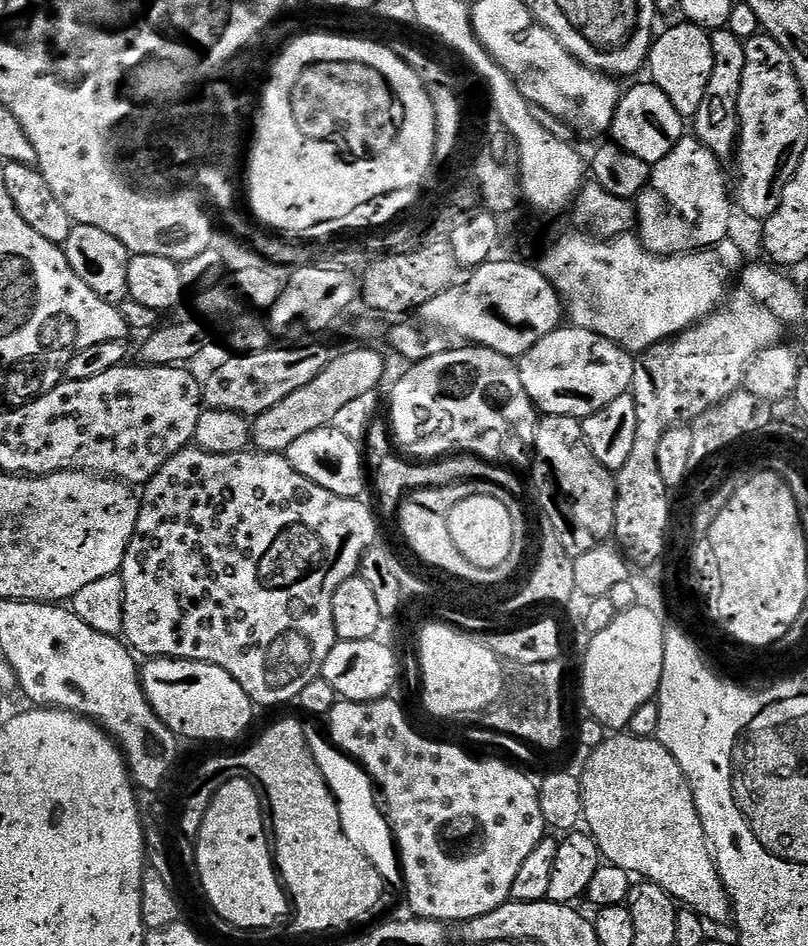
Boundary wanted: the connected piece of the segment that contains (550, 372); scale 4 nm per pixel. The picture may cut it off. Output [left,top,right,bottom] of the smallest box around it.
[518,326,634,418]

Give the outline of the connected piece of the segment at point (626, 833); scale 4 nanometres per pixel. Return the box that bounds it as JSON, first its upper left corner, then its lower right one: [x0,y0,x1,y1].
[580,734,732,925]

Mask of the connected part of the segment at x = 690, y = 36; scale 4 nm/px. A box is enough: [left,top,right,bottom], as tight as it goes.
[646,22,714,118]

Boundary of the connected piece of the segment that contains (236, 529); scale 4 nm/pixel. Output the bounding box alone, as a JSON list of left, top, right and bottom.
[119,446,377,705]

